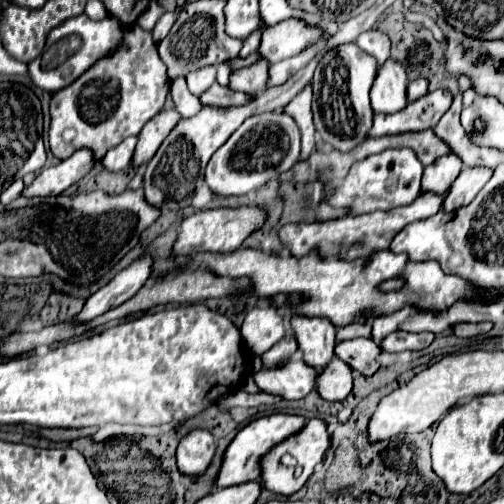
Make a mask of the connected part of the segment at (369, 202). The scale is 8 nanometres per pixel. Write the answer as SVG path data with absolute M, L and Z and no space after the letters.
M383 150L361 162L355 162L347 178L339 184L329 184L323 190L323 198L337 208L349 208L355 214L365 214L371 210L391 210L395 206L405 206L415 200L421 190L423 164L413 150Z

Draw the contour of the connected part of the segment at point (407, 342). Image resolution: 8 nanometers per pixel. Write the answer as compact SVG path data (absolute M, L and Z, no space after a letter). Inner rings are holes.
M393 332L393 334L389 334L389 336L381 342L381 348L383 348L385 352L421 350L419 344L423 344L423 342L417 342L417 338L413 338L411 332Z

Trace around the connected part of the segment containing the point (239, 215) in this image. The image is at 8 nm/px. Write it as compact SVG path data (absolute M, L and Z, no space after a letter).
M241 206L241 208L215 208L205 212L195 212L187 216L181 224L181 234L173 246L175 254L189 254L193 246L199 246L195 252L213 250L213 252L235 252L247 236L261 230L267 220L267 210L263 206Z

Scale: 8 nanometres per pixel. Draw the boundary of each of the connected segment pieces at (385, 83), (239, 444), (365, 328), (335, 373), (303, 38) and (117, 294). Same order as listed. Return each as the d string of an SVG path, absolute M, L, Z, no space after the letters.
M387 60L371 88L371 108L375 114L393 114L407 106L407 74L399 62Z
M271 414L271 416L263 416L263 418L257 418L257 420L249 422L243 430L239 430L235 440L229 444L215 486L217 488L227 488L227 486L235 486L235 484L257 480L259 474L261 474L261 458L273 446L277 446L279 442L283 442L289 436L297 434L305 424L307 424L305 416L289 416L289 414Z
M351 324L351 326L345 326L345 328L339 328L337 330L337 342L343 342L343 340L353 340L353 338L359 338L359 336L365 336L369 338L371 336L371 324Z
M337 356L331 360L327 370L323 370L321 376L317 376L317 390L323 400L341 402L347 398L351 388L353 388L351 368Z
M283 20L263 32L259 54L269 62L279 62L301 54L307 46L317 44L323 34L325 32L321 28L313 28L303 20Z
M149 254L137 258L131 266L121 270L107 286L99 288L85 302L85 308L75 316L75 320L93 320L95 316L101 316L107 310L113 310L123 302L127 302L147 282L151 268L153 268L153 258Z

